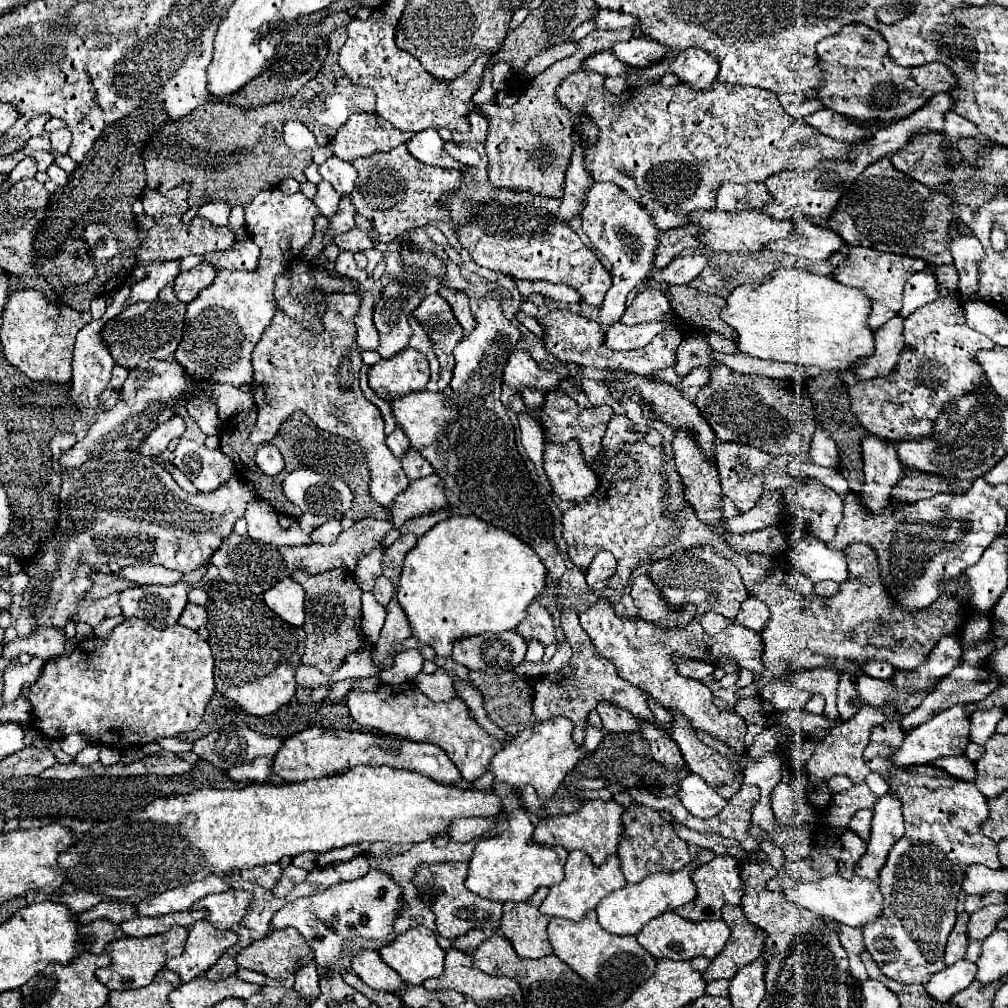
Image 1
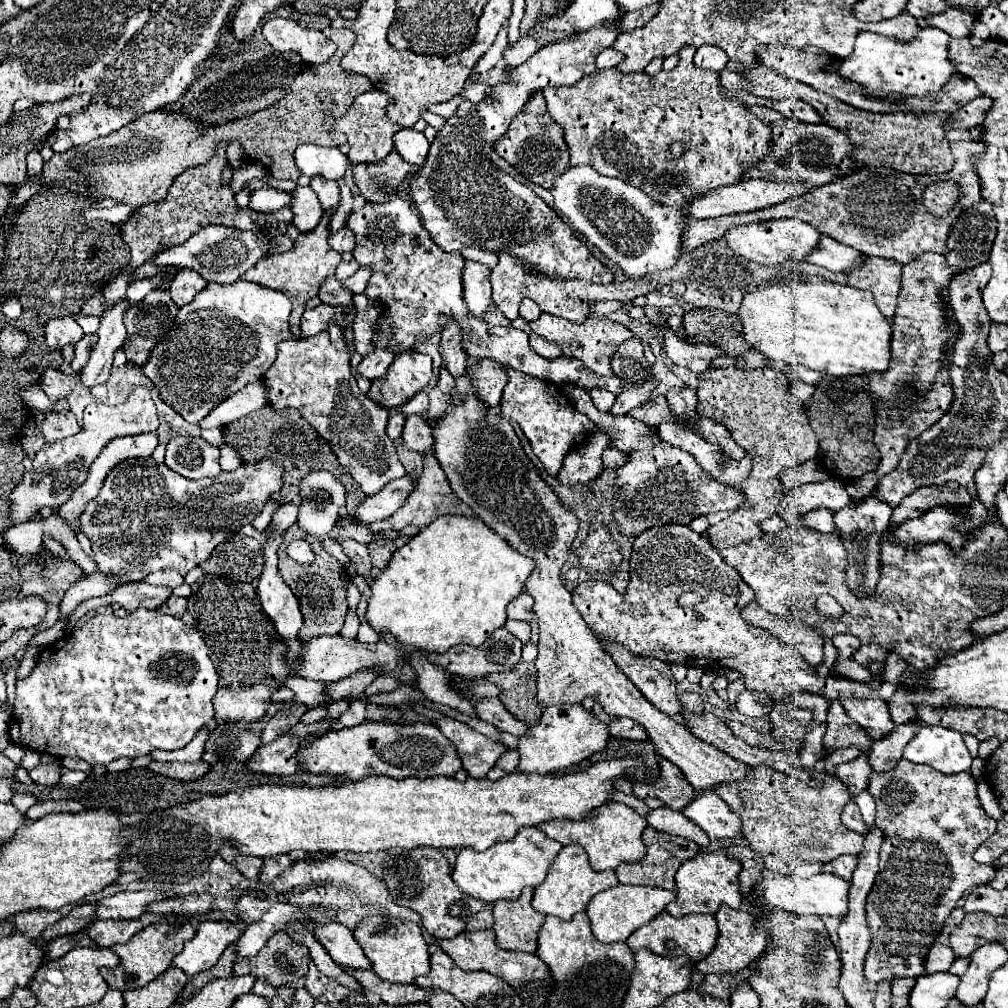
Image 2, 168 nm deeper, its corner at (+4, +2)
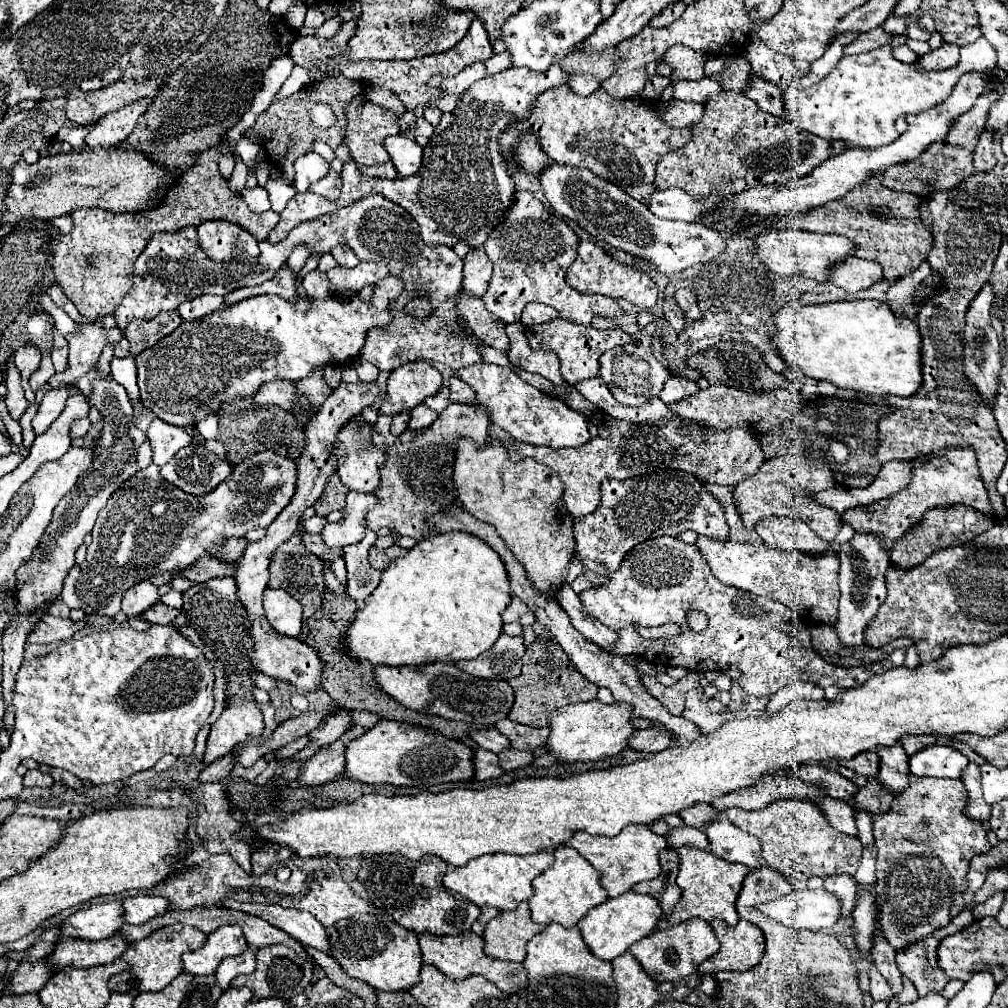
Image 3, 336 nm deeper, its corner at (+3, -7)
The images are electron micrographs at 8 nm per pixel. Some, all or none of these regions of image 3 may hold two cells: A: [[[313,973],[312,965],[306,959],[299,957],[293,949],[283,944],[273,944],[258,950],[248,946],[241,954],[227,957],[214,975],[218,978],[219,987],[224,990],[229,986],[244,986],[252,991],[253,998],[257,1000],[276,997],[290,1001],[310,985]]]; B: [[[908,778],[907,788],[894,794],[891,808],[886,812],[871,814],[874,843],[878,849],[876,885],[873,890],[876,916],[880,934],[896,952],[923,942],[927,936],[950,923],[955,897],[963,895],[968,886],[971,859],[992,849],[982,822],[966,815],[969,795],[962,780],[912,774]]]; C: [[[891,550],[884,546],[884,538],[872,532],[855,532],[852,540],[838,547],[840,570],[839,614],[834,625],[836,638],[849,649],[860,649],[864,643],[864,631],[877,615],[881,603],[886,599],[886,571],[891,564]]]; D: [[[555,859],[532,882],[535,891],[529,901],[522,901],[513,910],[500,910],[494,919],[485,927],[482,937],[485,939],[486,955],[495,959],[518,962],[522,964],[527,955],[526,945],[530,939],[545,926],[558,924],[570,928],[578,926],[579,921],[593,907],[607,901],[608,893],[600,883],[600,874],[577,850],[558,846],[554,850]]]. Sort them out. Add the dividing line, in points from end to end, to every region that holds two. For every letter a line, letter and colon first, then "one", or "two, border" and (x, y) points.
A: two, border (256, 950), (256, 966), (254, 969), (249, 973), (238, 974), (230, 981), (230, 985)
B: one
C: one
D: two, border (529, 901), (530, 917), (535, 922), (545, 925)

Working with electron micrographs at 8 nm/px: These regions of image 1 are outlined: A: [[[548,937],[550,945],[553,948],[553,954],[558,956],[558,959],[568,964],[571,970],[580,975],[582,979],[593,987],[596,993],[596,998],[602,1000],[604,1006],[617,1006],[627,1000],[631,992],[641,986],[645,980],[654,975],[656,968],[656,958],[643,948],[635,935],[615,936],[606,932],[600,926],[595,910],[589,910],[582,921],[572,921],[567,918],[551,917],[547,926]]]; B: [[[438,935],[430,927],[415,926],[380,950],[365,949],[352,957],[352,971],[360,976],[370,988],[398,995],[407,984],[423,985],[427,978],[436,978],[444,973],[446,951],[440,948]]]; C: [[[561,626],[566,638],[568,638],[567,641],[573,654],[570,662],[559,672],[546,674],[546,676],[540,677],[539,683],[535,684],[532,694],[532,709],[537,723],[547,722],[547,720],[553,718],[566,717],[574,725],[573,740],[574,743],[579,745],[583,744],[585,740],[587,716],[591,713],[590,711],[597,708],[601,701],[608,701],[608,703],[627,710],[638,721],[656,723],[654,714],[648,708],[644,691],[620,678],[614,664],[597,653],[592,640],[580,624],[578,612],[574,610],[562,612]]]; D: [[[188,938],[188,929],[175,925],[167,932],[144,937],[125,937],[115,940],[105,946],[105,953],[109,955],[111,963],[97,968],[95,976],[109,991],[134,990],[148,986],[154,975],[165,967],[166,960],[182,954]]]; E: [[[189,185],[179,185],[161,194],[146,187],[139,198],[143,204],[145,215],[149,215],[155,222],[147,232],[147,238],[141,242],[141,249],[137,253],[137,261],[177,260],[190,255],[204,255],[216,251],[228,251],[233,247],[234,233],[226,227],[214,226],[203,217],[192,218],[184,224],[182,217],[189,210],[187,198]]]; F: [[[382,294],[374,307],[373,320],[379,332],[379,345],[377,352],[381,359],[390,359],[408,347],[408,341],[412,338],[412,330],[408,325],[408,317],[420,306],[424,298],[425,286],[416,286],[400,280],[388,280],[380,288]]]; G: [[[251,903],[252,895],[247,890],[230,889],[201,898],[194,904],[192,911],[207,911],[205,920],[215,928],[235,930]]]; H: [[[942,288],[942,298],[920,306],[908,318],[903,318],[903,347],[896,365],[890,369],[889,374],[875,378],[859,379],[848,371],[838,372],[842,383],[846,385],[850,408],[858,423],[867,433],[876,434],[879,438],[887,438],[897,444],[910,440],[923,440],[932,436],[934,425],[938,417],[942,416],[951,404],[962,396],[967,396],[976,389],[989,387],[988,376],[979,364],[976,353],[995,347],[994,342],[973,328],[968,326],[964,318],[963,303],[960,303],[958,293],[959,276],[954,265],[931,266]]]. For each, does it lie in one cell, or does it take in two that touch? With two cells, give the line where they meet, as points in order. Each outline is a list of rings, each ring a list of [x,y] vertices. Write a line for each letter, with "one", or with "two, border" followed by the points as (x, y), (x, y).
A: one
B: two, border (379, 951), (379, 956), (407, 983)
C: one
D: one
E: one
F: one
G: one
H: one

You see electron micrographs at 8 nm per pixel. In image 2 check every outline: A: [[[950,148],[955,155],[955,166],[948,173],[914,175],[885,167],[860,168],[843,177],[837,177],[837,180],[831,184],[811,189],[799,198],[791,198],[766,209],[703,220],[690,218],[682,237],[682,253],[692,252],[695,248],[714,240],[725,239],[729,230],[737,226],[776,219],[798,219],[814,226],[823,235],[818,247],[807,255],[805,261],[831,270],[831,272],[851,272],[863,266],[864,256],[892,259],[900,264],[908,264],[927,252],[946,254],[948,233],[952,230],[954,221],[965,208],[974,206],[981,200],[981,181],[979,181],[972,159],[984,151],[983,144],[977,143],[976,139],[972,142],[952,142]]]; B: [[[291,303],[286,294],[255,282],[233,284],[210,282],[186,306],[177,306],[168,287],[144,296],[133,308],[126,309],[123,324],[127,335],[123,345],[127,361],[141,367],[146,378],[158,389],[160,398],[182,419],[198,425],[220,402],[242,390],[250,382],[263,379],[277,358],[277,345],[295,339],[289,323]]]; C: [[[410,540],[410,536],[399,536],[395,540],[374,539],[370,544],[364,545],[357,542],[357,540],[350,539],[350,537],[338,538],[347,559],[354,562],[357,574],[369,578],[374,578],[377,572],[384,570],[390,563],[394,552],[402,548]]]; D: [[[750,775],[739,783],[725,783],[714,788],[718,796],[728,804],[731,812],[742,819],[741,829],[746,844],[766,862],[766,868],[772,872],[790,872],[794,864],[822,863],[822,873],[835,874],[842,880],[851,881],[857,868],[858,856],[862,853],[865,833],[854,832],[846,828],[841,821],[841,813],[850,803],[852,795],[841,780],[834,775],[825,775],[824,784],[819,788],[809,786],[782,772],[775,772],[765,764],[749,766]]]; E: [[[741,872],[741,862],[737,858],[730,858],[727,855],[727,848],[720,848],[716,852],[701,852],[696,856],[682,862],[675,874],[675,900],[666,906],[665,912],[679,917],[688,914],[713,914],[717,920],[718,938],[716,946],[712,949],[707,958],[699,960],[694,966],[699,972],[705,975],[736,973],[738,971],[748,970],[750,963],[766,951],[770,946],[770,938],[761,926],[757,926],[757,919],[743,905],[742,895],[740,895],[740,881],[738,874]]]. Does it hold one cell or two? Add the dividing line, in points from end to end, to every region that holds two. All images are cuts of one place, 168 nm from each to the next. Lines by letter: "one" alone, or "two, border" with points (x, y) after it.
A: two, border (823, 235), (828, 235), (841, 243), (851, 245), (863, 256)
B: two, border (179, 307), (173, 318), (173, 325), (152, 348), (141, 367)
C: two, border (367, 545), (371, 566), (376, 572)
D: two, border (857, 856), (853, 854), (840, 855), (822, 865)
E: two, border (743, 906), (734, 909), (727, 904), (722, 904), (715, 912), (715, 915)

